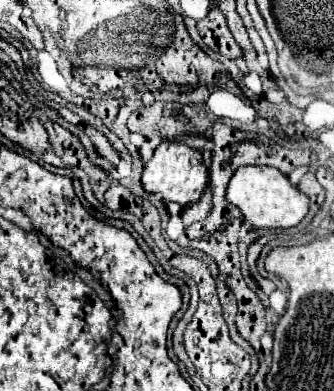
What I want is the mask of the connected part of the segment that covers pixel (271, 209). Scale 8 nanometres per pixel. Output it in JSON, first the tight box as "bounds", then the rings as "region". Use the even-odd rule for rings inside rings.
{"bounds":[226,166,310,228],"region":[[[242,166],[234,172],[226,200],[240,208],[242,216],[250,220],[256,228],[290,228],[296,226],[306,214],[310,200],[304,192],[300,192],[294,184],[290,184],[288,176],[272,166]]]}

